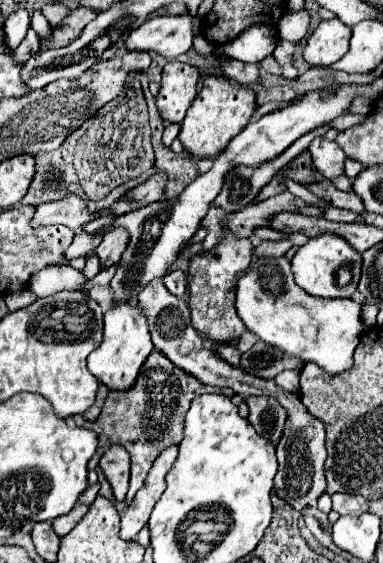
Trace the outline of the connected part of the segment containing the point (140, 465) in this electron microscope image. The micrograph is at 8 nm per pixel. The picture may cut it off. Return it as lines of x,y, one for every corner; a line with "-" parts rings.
153,350
151,356
147,356
135,384
129,390
115,390
115,392
111,390
109,392
109,396
101,408
101,414
95,422
89,422
83,414
73,416
77,426
91,428
99,436
99,448
97,448
97,454
91,458
89,468
97,466
103,452
109,450
113,444
123,444
131,452
131,486
129,486
127,500
125,500
129,504
133,500
135,492
143,486
143,480
145,480
155,456
163,448
181,442
183,420
189,410
189,404
195,396
205,394
205,392
219,392
225,396
233,396
231,388
205,386
189,372
177,368
163,352

